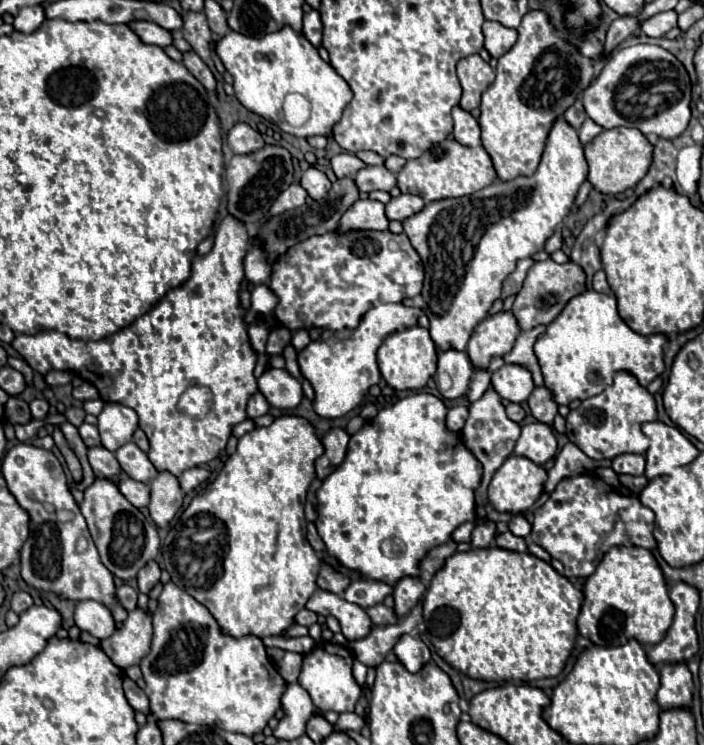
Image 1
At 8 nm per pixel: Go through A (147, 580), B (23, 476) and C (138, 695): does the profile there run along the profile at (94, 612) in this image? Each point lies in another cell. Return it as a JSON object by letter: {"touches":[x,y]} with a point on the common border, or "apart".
{"A":"apart","B":{"touches":[100,604]},"C":"apart"}

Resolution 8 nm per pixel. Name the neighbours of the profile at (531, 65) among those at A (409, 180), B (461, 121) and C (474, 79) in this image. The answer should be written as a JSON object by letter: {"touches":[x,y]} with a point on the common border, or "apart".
{"A":{"touches":[491,161]},"B":{"touches":[480,132]},"C":{"touches":[485,88]}}

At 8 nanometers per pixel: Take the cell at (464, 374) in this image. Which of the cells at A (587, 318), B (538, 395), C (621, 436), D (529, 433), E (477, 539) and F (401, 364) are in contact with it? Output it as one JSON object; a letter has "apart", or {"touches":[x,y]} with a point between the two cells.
{"A":"apart","B":"apart","C":"apart","D":"apart","E":"apart","F":{"touches":[436,363]}}

